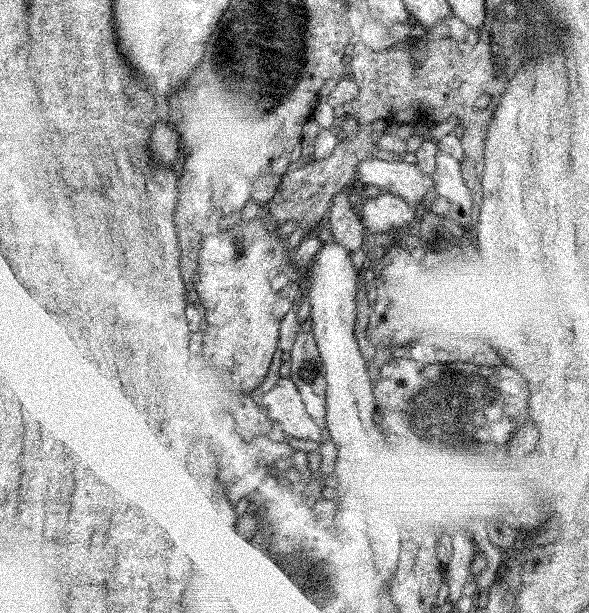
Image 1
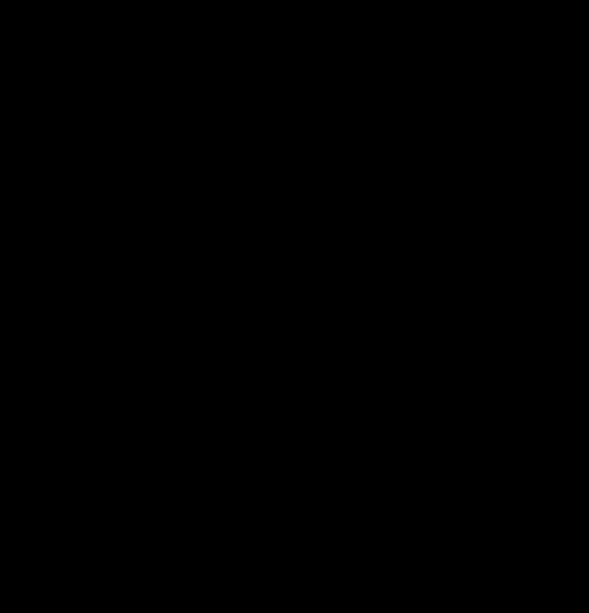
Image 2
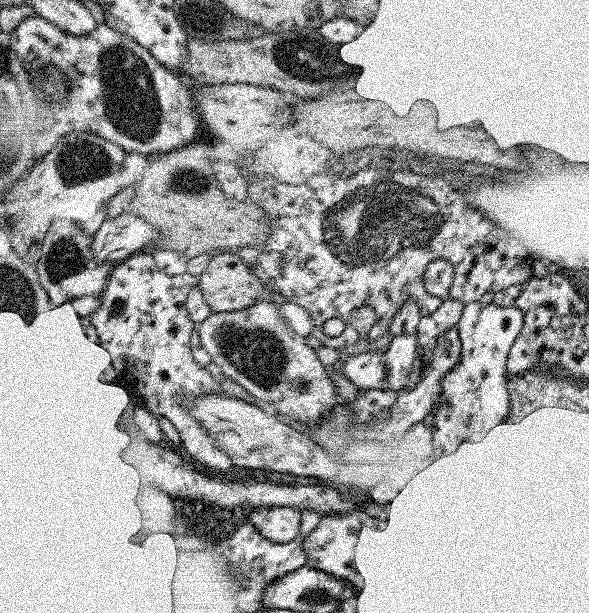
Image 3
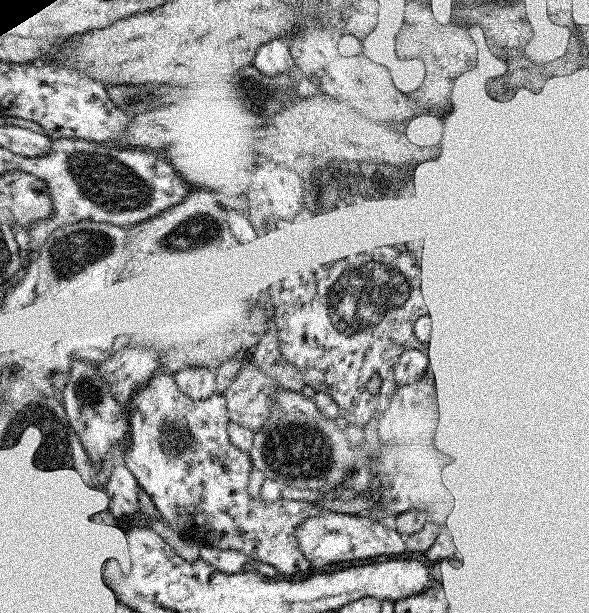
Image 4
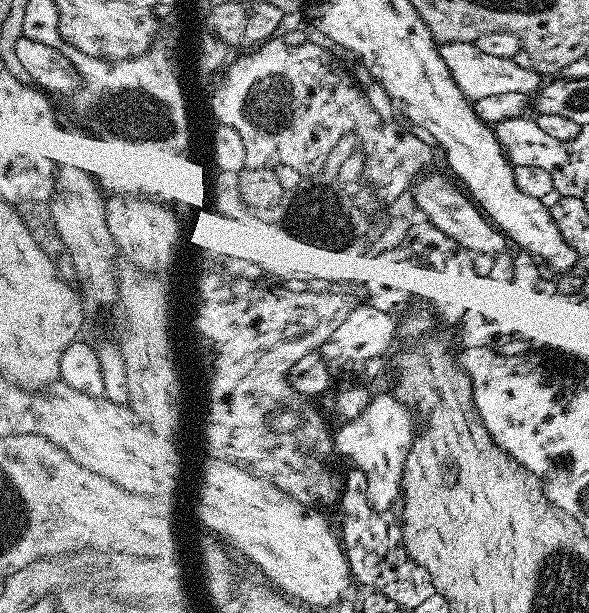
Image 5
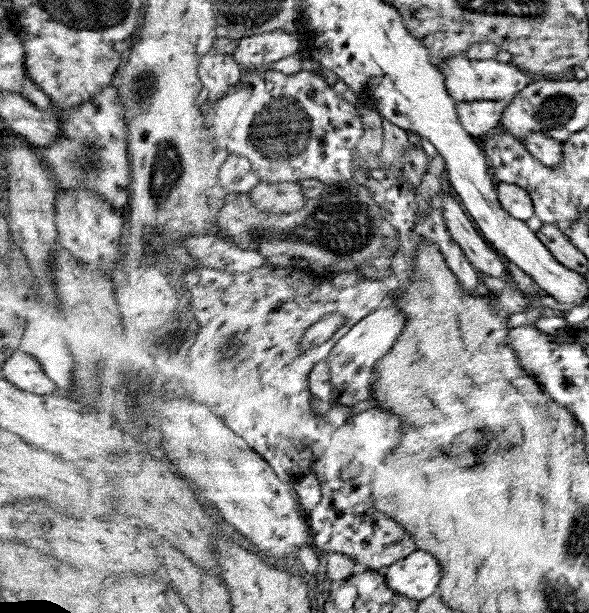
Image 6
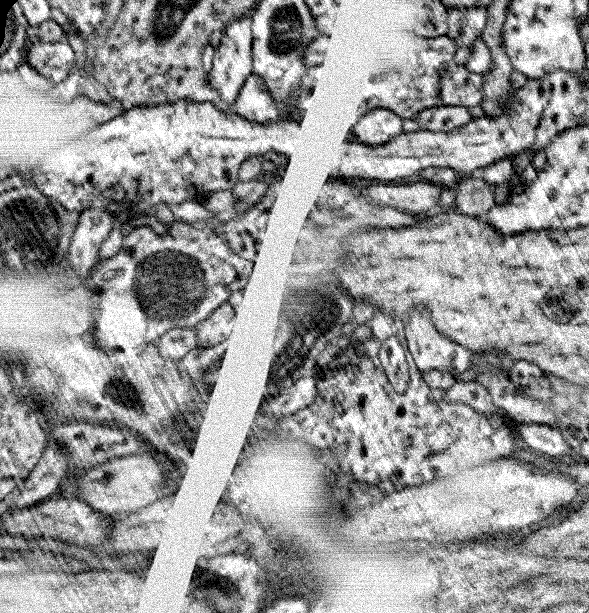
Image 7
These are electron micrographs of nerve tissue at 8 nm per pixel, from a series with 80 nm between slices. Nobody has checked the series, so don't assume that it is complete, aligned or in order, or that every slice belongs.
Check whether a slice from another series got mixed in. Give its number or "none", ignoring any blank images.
1

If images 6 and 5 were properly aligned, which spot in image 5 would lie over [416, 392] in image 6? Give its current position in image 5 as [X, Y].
[405, 391]

